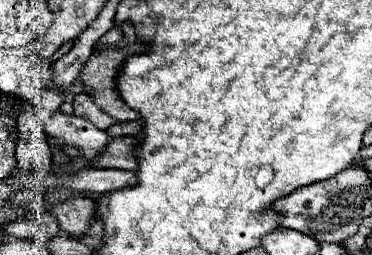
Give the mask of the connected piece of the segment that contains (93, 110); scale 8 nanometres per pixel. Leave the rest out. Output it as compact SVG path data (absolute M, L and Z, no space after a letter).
M81 93L81 95L75 95L75 101L73 101L73 107L75 107L75 115L77 117L85 117L87 121L91 121L95 127L99 129L107 129L111 127L113 123L119 123L117 119L113 119L111 115L103 113L95 101L91 99L91 95L87 93Z

